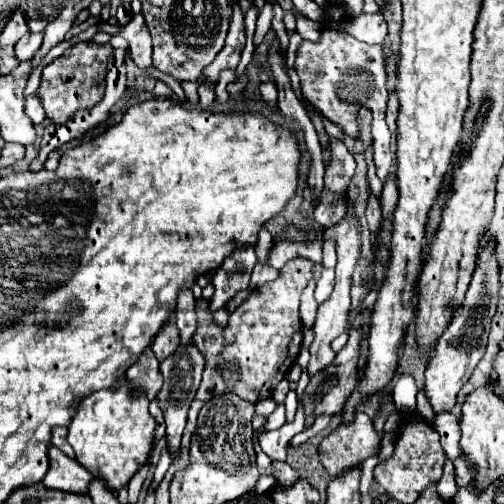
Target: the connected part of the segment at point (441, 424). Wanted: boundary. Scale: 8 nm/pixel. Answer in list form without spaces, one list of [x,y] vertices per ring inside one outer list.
[[[448,412],[448,414],[440,414],[434,422],[434,428],[438,430],[438,434],[442,436],[442,448],[448,460],[454,460],[460,456],[460,446],[458,446],[458,438],[460,438],[460,424],[458,420]]]

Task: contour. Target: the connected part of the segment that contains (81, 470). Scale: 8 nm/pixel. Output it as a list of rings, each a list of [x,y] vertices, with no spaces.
[[[50,446],[50,470],[42,480],[46,488],[88,494],[88,486],[92,480],[94,480],[92,474],[84,466],[80,466],[74,458],[68,458],[56,446]]]

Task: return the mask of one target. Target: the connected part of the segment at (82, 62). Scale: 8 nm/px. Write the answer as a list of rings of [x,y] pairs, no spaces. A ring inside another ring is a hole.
[[[78,42],[76,46],[68,48],[64,56],[56,58],[50,66],[44,68],[42,72],[42,84],[38,88],[40,100],[44,104],[46,116],[56,124],[64,124],[68,118],[74,116],[76,110],[80,108],[92,108],[96,106],[102,96],[104,96],[104,86],[106,86],[106,64],[112,54],[110,42],[106,44],[96,44],[96,42]]]

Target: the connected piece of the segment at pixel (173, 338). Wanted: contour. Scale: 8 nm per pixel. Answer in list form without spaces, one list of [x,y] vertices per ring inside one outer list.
[[[170,318],[170,322],[162,328],[162,332],[154,338],[154,344],[152,344],[152,352],[156,354],[158,362],[166,360],[170,354],[174,354],[174,350],[178,348],[180,344],[180,334],[178,334],[178,328],[174,324],[174,318]]]

